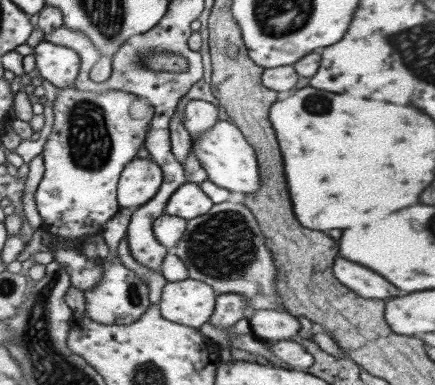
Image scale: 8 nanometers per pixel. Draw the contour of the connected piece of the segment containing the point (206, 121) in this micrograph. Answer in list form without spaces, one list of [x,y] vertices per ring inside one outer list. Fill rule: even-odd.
[[[190,100],[184,108],[184,126],[191,138],[208,132],[218,122],[218,107],[205,100]]]

